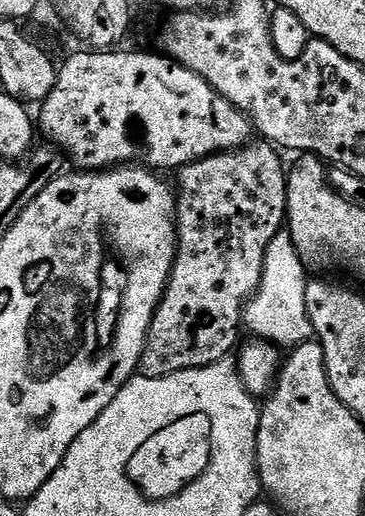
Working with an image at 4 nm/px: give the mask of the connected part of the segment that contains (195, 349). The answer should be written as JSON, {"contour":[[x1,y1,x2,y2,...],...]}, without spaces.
{"contour":[[256,140,254,143,248,143,242,149,236,149,229,153,214,153,212,157,202,157,199,161,193,161,190,165,183,166,178,170,179,189,177,185,177,200,175,203,175,231,177,234,177,252,175,262,171,264,171,278,167,281,167,286,163,292,163,298,159,301,157,311,151,320,151,326,145,339,145,347,141,351,138,372,145,377,164,377,173,375,177,371,189,371,197,367,209,367,213,363,224,360,231,348,235,345,235,328,240,328,243,320,243,306,251,300,251,297,257,291,261,283,263,274,263,260,265,251,269,243,284,228,287,220,287,169,285,161,281,158,280,150,276,146,262,140]]}

